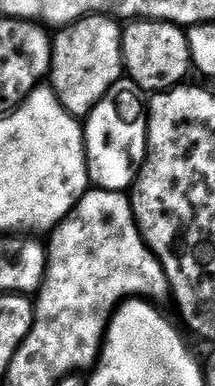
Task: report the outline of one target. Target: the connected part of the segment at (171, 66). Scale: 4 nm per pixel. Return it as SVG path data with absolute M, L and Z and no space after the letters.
M150 19L129 22L120 36L120 51L124 55L127 78L144 93L168 91L171 87L181 86L187 80L184 78L187 77L188 71L193 70L185 28L173 23Z

